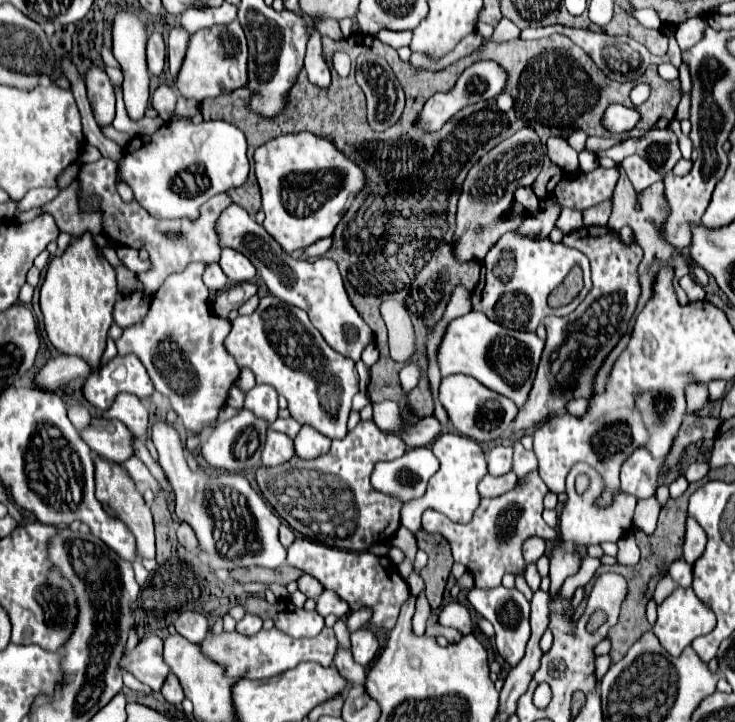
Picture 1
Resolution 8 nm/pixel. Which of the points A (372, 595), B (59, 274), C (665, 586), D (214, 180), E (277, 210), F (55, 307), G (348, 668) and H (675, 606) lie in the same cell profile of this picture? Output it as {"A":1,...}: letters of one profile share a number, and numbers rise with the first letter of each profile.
{"A":1,"B":2,"C":3,"D":4,"E":5,"F":2,"G":6,"H":7}

